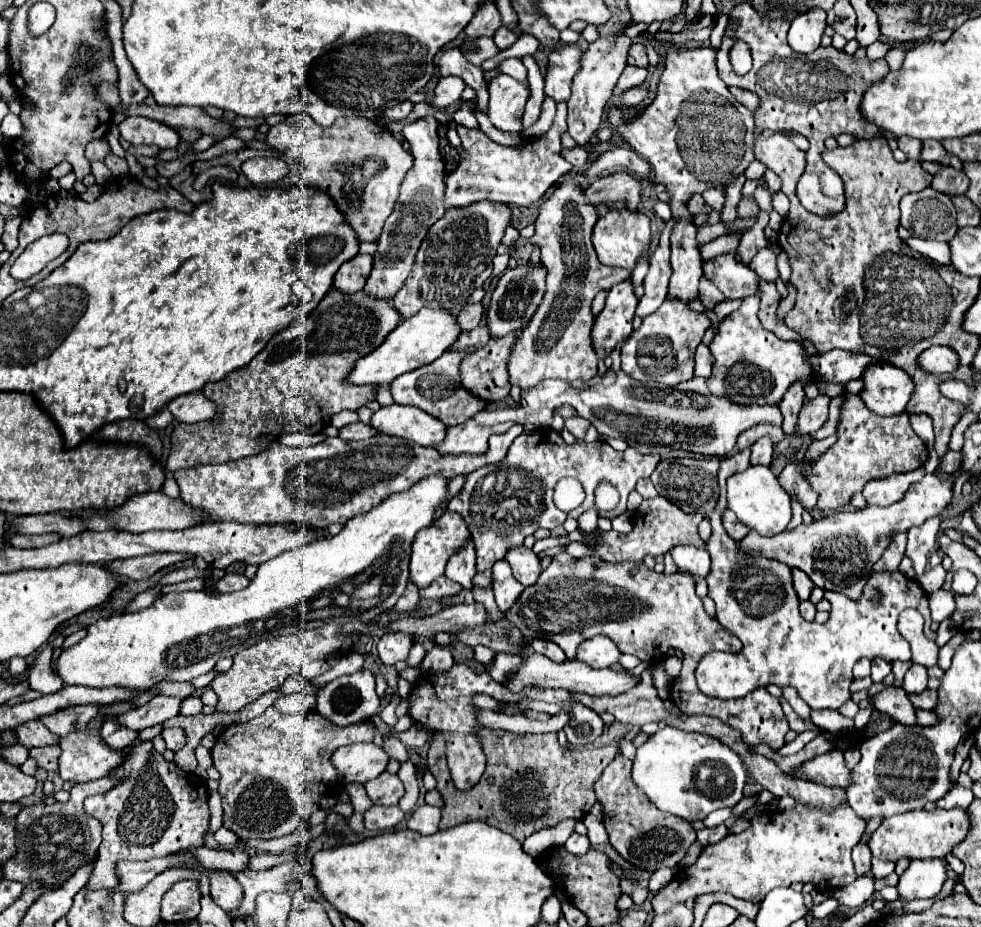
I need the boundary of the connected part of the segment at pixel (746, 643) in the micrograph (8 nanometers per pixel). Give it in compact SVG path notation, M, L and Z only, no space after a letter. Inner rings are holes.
M741 451L733 457L721 459L721 497L717 507L707 515L713 533L705 541L705 549L711 555L711 573L707 575L709 597L715 601L717 621L743 641L743 649L739 653L707 653L695 669L697 687L707 697L741 699L753 689L769 683L779 687L791 683L811 709L839 709L851 697L851 671L861 657L881 657L889 663L911 659L909 643L897 631L897 617L903 609L917 609L925 617L925 637L937 637L931 631L927 593L915 579L905 577L901 571L883 571L871 575L861 601L851 601L842 593L825 590L824 598L833 605L829 621L823 625L807 623L799 613L791 567L775 559L751 557L739 551L739 543L725 533L721 523L727 509L727 479L749 467L749 455L751 451ZM875 597L879 597L877 605Z

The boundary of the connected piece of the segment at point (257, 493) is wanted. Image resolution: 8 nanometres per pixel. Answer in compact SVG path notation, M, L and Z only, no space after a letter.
M513 425L511 431L493 435L489 439L489 453L481 457L443 455L433 447L421 447L381 433L365 441L327 437L323 443L311 447L287 447L273 441L259 455L221 465L179 469L173 477L181 489L181 499L193 507L203 507L215 521L253 525L297 523L311 529L323 529L331 523L347 523L357 515L365 515L389 495L407 491L429 475L443 473L451 481L457 475L467 475L483 465L501 461L513 439L523 431L523 425Z

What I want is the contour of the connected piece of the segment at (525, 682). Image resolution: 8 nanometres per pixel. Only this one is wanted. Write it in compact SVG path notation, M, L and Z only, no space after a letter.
M527 653L525 659L523 659L523 667L511 675L509 683L507 683L507 689L511 691L521 691L523 687L529 687L529 685L537 685L537 687L543 687L543 689L567 689L571 693L587 693L587 695L593 695L593 697L601 697L601 695L621 695L621 693L627 693L631 687L635 687L639 683L639 677L637 675L631 675L629 671L621 669L611 669L611 667L605 667L605 669L593 669L589 667L587 663L581 663L581 661L563 661L563 663L555 663L543 655L535 655L535 653Z

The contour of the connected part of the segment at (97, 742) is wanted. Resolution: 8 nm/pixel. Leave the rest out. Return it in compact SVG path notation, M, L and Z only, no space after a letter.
M97 715L87 723L83 731L73 731L65 737L59 739L61 755L59 755L59 775L63 781L71 783L89 783L107 777L113 769L117 769L123 763L123 753L107 747L107 743L101 739L101 725L103 725L103 715Z

